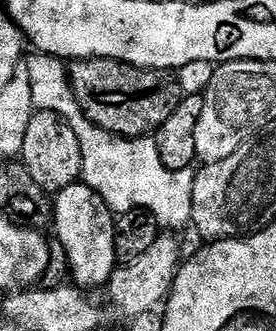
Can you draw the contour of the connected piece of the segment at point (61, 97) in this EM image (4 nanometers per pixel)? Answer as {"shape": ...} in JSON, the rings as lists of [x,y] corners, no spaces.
{"shape":[[[33,51],[30,54],[30,57],[28,54],[24,58],[24,62],[30,75],[33,108],[58,113],[73,128],[75,135],[79,135],[84,183],[106,201],[114,214],[143,209],[152,213],[157,224],[166,230],[177,231],[173,229],[181,229],[185,224],[188,226],[193,219],[194,170],[171,171],[163,167],[163,159],[159,159],[159,147],[152,136],[121,137],[88,121],[73,94],[66,62],[60,57],[52,57],[50,53]]]}

